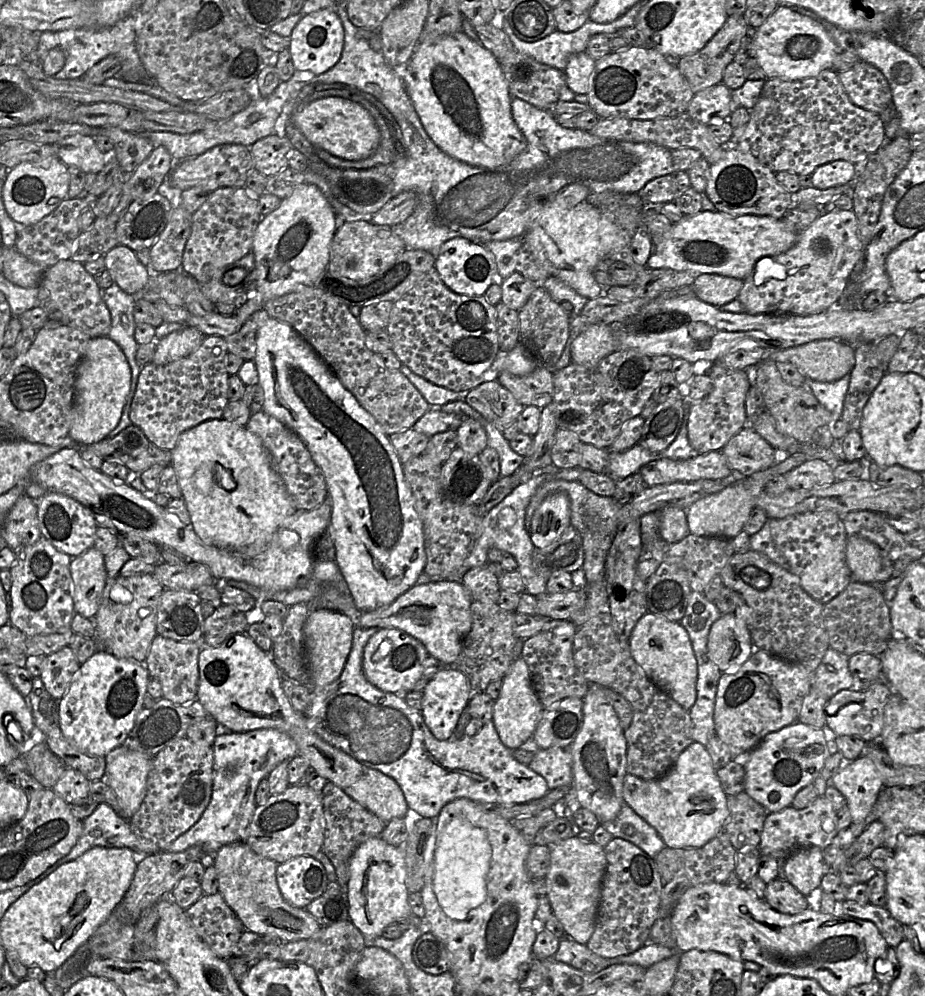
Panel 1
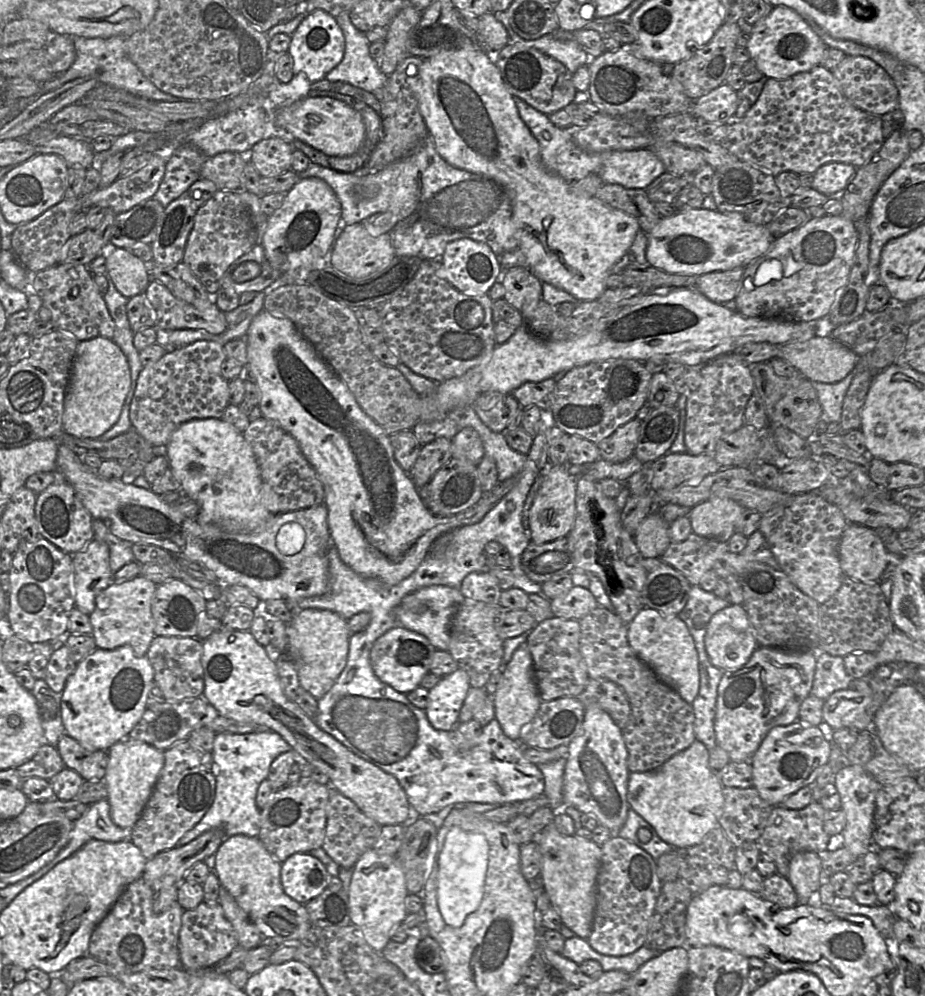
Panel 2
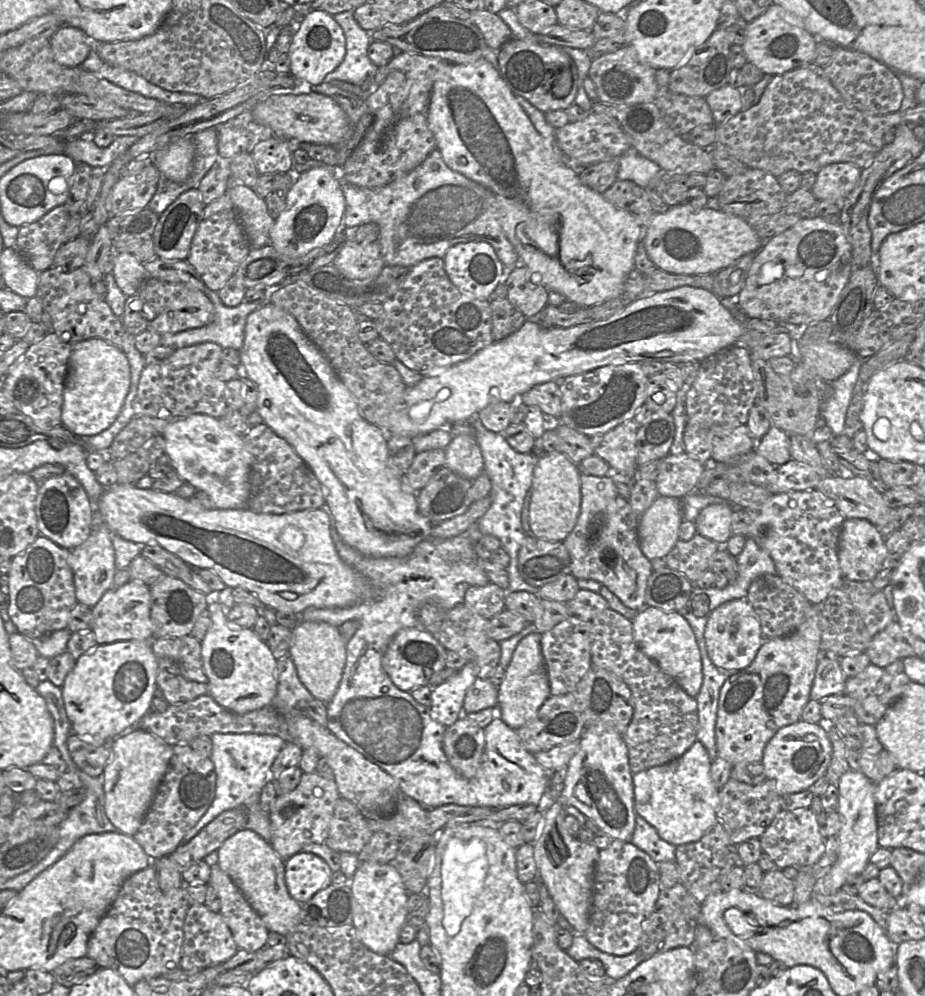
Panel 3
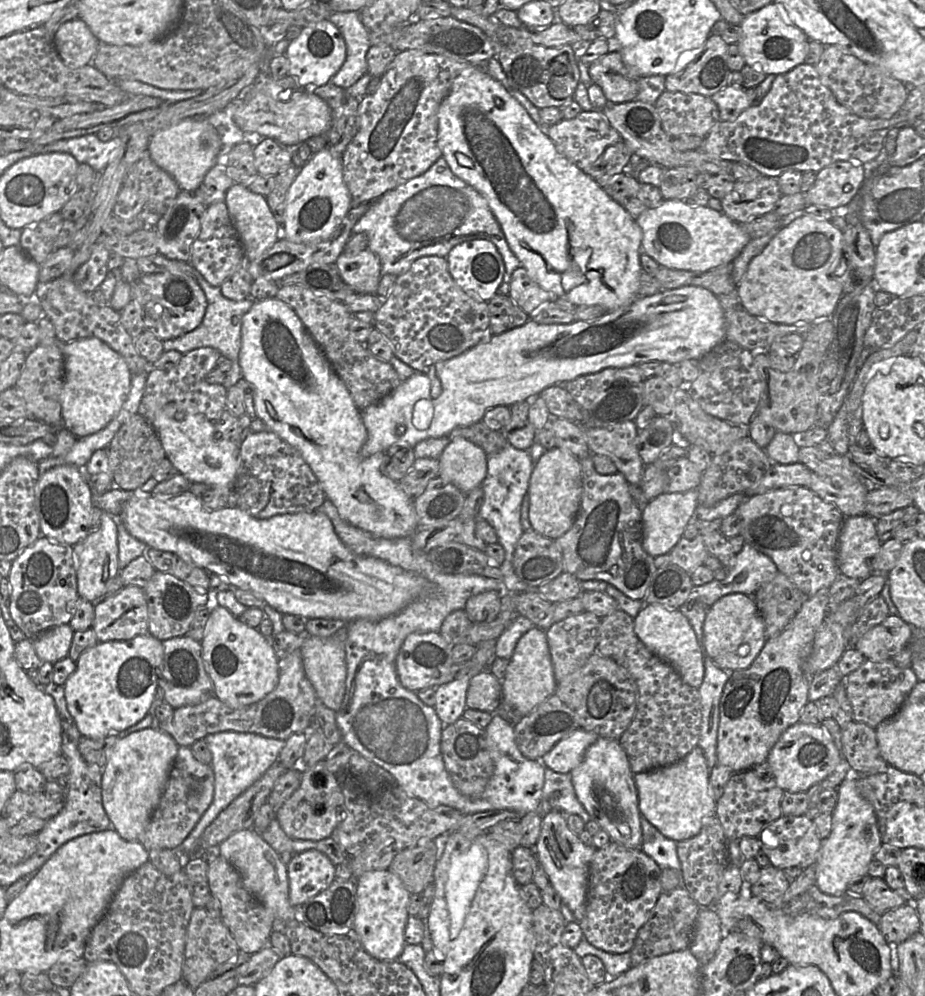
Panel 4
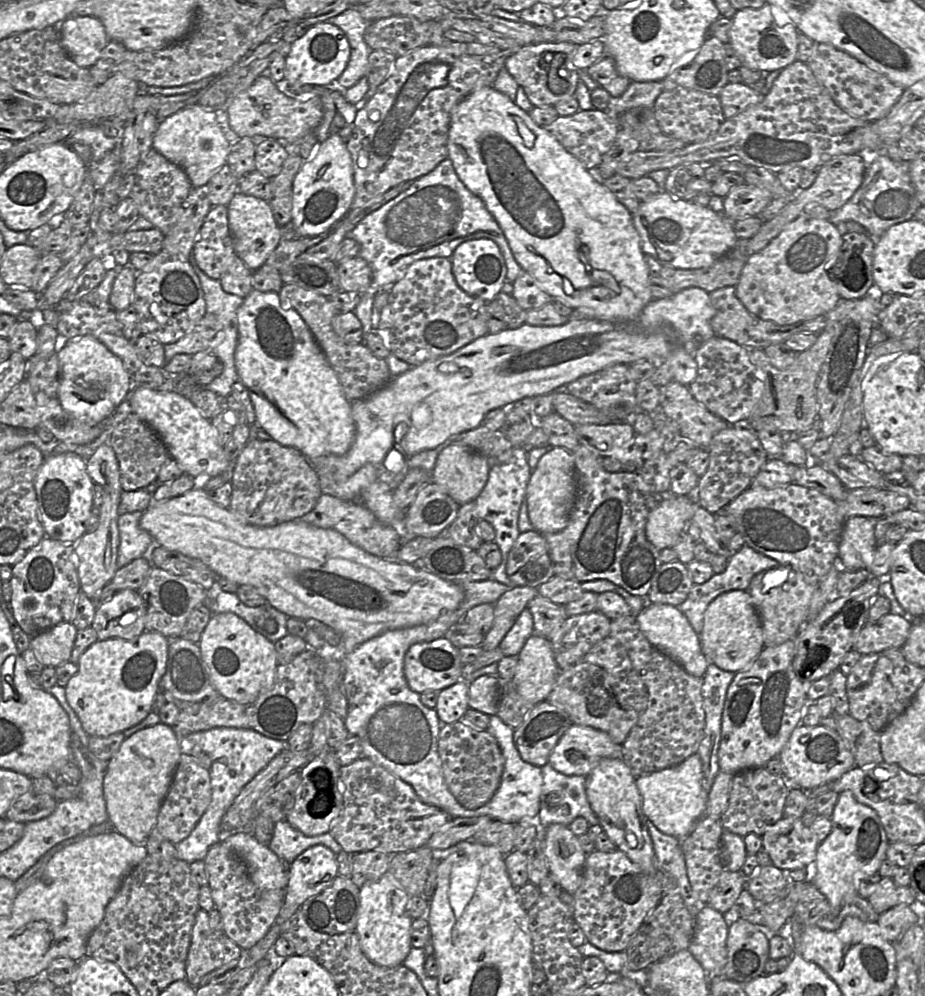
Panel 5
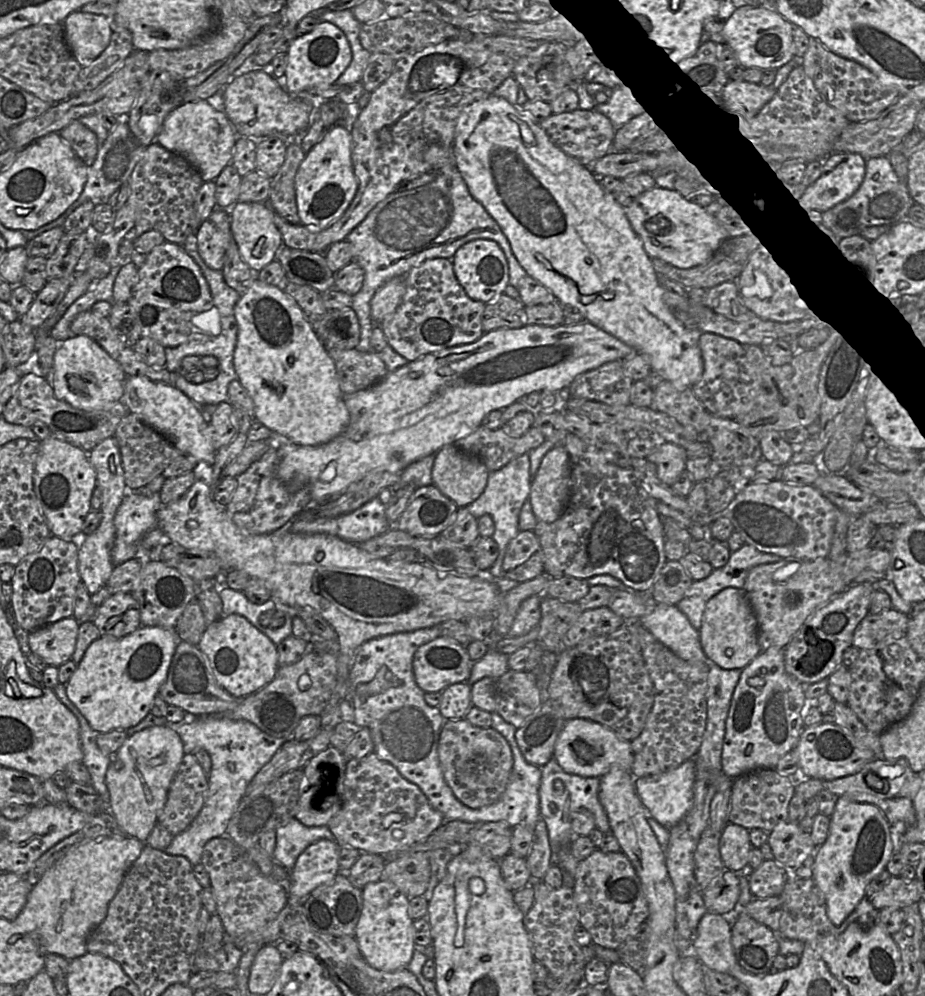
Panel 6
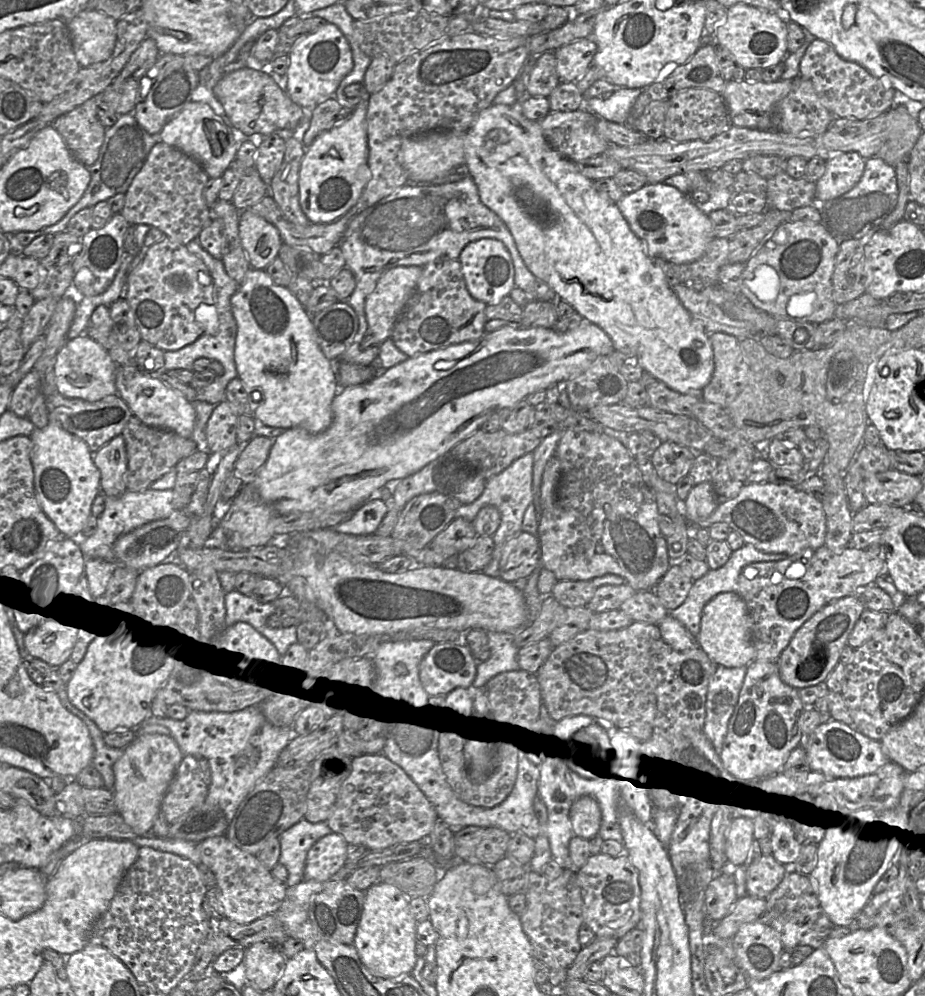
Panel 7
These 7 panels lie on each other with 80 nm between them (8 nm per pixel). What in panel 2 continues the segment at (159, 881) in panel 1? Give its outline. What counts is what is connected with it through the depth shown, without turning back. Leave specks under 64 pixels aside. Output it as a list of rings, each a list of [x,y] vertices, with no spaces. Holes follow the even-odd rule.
[[[222,828],[209,830],[184,846],[163,851],[147,860],[141,877],[153,892],[155,882],[164,876],[175,877],[179,884],[195,863],[215,855],[227,838]]]

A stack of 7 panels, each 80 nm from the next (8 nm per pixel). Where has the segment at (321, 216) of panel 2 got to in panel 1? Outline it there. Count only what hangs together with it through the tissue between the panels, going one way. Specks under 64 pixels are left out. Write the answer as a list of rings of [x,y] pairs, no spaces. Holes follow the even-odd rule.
[[[307,183],[298,185],[288,197],[282,200],[280,206],[266,217],[263,217],[260,224],[258,225],[252,244],[252,253],[254,254],[255,258],[255,269],[250,273],[250,280],[253,282],[253,289],[262,295],[265,302],[270,299],[290,293],[294,291],[298,286],[315,286],[318,278],[323,275],[326,270],[328,270],[330,245],[335,233],[336,213],[329,203],[328,199],[316,185]]]

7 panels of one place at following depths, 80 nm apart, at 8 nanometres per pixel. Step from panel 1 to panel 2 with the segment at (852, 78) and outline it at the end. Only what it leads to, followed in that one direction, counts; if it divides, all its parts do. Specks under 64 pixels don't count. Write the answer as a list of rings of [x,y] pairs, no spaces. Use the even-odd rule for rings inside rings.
[[[847,55],[831,72],[853,106],[877,116],[899,109],[898,89],[892,78],[870,58]]]

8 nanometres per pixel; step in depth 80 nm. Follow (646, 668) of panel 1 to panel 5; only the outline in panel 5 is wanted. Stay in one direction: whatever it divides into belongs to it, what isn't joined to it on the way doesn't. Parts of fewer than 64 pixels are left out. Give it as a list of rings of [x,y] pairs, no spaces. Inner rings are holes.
[[[644,605],[642,611],[636,616],[636,621],[644,636],[654,647],[673,658],[688,674],[703,678],[708,661],[702,651],[700,635],[695,633],[686,616],[675,606]]]

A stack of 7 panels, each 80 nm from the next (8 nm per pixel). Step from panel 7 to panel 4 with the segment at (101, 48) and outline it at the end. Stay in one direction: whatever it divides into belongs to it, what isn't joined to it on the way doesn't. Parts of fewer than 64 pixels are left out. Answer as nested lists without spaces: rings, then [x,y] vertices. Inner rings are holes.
[[[80,18],[65,22],[54,34],[57,53],[71,69],[92,64],[99,44],[99,40]]]

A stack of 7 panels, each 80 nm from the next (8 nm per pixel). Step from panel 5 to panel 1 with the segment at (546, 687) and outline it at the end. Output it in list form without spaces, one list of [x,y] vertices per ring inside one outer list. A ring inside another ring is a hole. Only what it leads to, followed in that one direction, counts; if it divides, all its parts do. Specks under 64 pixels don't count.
[[[520,656],[514,660],[503,677],[499,697],[494,702],[492,720],[501,742],[511,750],[530,742],[543,710],[533,687],[528,665]]]

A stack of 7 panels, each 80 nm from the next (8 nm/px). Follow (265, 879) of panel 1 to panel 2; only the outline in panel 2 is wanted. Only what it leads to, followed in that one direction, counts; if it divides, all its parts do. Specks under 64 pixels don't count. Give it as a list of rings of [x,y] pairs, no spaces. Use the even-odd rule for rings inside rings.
[[[234,835],[218,848],[215,871],[220,885],[235,899],[264,937],[277,937],[283,941],[301,940],[312,924],[305,904],[301,904],[283,890],[281,863],[274,859],[257,837]]]

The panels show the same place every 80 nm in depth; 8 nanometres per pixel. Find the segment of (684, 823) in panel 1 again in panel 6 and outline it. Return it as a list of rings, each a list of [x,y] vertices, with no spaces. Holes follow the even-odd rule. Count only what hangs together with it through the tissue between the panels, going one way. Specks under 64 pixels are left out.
[[[689,759],[679,765],[677,768],[666,773],[657,776],[635,779],[634,786],[636,793],[647,813],[660,825],[670,829],[685,816],[692,805],[695,775],[695,760]]]

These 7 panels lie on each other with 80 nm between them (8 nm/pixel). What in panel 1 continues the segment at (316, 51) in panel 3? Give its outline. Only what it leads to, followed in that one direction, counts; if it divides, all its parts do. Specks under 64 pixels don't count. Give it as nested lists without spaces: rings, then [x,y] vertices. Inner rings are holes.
[[[329,9],[303,15],[289,37],[287,49],[295,70],[310,71],[315,76],[331,69],[340,59],[344,46],[344,29],[337,15]]]

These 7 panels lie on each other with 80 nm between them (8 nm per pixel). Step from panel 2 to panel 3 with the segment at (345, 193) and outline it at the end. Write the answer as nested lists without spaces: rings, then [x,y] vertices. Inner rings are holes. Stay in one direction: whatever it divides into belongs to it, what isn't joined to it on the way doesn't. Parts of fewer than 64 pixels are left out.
[[[437,148],[412,171],[377,188],[361,188],[346,182],[341,166],[327,165],[311,158],[299,164],[293,158],[296,180],[314,167],[328,169],[339,181],[345,197],[346,227],[356,228],[369,222],[378,224],[380,232],[377,241],[385,266],[411,268],[428,258],[444,258],[453,245],[470,241],[488,242],[503,265],[520,263],[514,246],[503,231],[501,208],[496,194],[488,187],[449,168]]]

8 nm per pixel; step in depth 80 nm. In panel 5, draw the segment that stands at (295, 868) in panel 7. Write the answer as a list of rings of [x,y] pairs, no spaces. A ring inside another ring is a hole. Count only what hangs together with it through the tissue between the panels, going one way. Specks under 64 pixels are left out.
[[[286,819],[274,824],[273,836],[268,847],[284,863],[291,864],[298,855],[314,845],[324,845],[336,855],[343,851],[330,832],[317,836],[306,836],[293,828]]]

